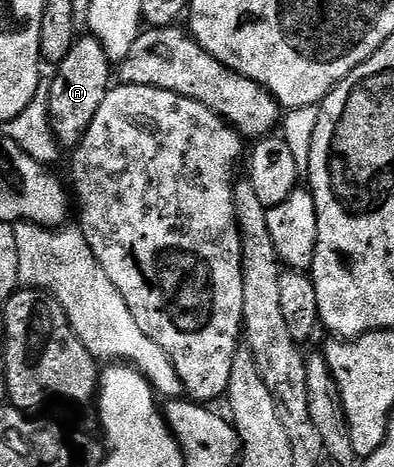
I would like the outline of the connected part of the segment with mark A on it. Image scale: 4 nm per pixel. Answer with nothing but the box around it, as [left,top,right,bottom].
[50,38,112,149]

